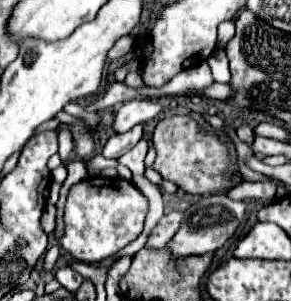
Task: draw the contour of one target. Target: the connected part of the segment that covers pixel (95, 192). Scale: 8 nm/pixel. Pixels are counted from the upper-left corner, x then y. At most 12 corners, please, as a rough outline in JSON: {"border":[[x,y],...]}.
{"border":[[130,181],[70,187],[58,243],[100,263],[142,233],[148,199]]}

